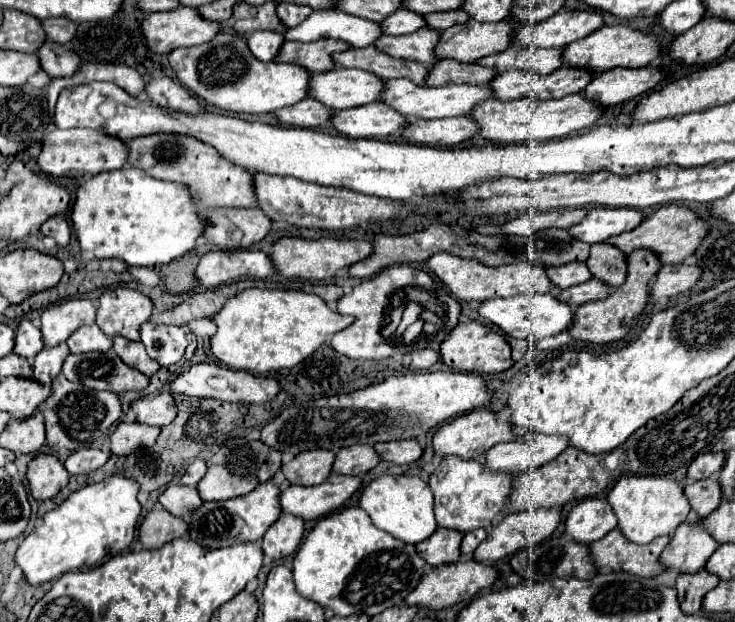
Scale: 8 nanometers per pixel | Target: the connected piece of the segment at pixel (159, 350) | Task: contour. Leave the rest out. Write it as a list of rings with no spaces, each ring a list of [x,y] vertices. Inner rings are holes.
[[[150,321],[140,327],[140,341],[144,343],[150,359],[158,361],[162,367],[176,365],[188,345],[182,327],[156,325]]]

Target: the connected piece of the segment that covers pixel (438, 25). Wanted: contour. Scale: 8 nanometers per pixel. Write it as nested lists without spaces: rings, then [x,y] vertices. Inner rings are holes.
[[[456,9],[456,11],[446,11],[446,13],[432,13],[432,15],[426,15],[428,19],[428,27],[436,29],[436,31],[444,31],[456,23],[466,23],[470,19],[470,15],[462,9]]]

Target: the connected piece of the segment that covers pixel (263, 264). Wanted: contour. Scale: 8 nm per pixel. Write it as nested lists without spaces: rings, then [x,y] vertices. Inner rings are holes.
[[[218,249],[200,257],[196,279],[202,287],[218,287],[236,277],[266,277],[272,273],[272,261],[256,249]]]

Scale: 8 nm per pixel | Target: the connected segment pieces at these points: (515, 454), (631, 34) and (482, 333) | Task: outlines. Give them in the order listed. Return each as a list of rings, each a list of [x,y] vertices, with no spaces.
[[[526,433],[514,441],[494,445],[484,461],[494,471],[508,471],[518,475],[522,471],[538,469],[540,465],[556,459],[566,447],[568,439],[562,435],[544,435],[544,433]]]
[[[628,25],[600,27],[592,35],[564,47],[564,65],[574,67],[596,67],[596,71],[608,71],[614,67],[646,67],[660,55],[660,39],[656,35],[640,33]]]
[[[476,321],[460,323],[450,331],[450,337],[440,345],[440,359],[444,365],[448,365],[454,371],[478,373],[478,375],[502,373],[514,365],[510,355],[510,345],[504,341],[504,337]]]

